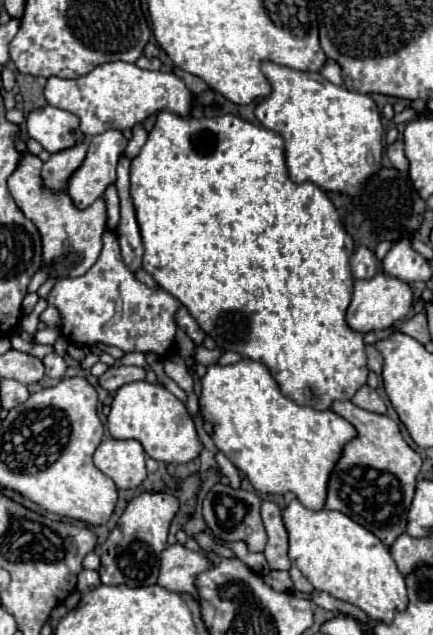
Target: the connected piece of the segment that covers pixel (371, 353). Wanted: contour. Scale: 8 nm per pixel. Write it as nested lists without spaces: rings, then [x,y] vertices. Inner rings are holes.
[[[367,346],[365,350],[367,350],[367,366],[369,366],[369,370],[373,370],[377,376],[381,376],[381,368],[383,368],[381,354],[377,352],[375,346]]]

